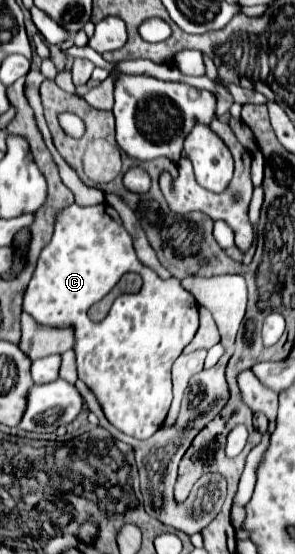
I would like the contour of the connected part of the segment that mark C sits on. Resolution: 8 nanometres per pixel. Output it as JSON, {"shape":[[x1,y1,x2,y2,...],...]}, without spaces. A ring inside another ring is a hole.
{"shape":[[101,203,97,207,69,205,55,215,55,231,51,241,47,243,47,247,43,247,39,255,35,273,23,297,23,311,29,313,41,325,55,329,61,327,73,329,77,377,93,391,107,421,113,427,135,439,149,439,157,429,161,429,173,399,171,365,181,355,185,345,189,345,191,339,195,337,199,327,199,309,195,297,181,287,179,279,171,277,171,281,163,281,161,277,157,277,155,271,139,263,131,243,131,235,125,231,117,211,111,205,107,203],[129,271,139,273,143,277,139,293,121,294,115,299,109,315,101,323,93,323,87,317,87,309,95,301,103,299,105,293,111,291,113,283,117,283,121,275]]}

